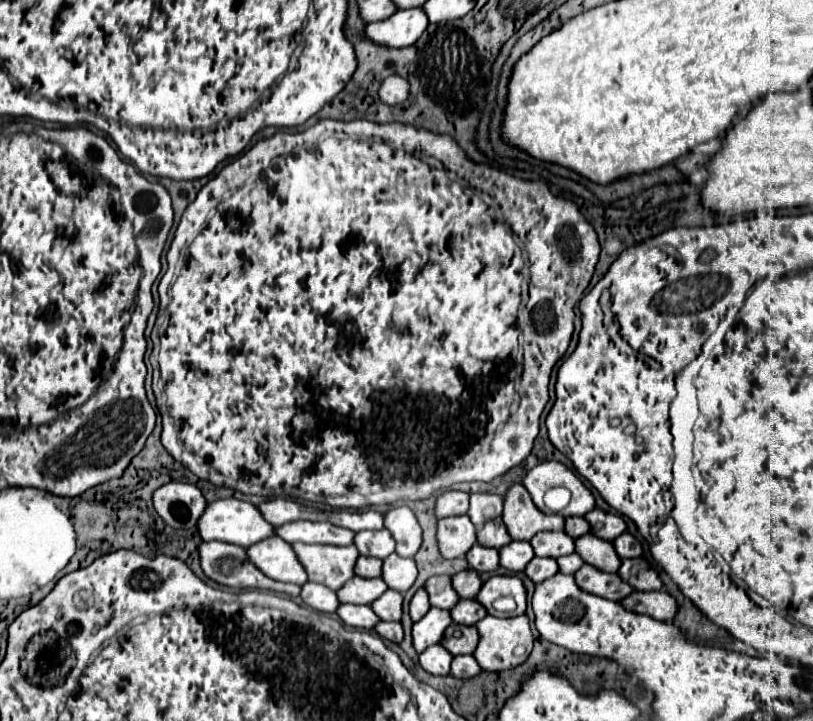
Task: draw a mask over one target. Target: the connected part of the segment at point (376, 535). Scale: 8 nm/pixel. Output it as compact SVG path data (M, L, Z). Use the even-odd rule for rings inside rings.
M387 529L381 531L361 531L355 535L355 547L359 555L369 555L369 557L379 557L385 559L395 551L395 541L389 535Z

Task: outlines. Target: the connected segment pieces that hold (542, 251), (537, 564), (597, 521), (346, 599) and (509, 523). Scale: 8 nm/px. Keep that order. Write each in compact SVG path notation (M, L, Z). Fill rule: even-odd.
M321 119L321 121L319 121L319 123L317 123L317 125L313 125L313 127L311 127L311 129L307 129L307 131L301 131L301 133L283 133L283 131L279 131L279 133L275 133L275 135L273 135L273 137L269 137L269 139L263 139L263 141L257 141L257 143L255 143L255 145L253 145L253 147L251 147L251 149L249 149L249 151L245 151L245 153L243 153L243 155L239 155L239 157L237 157L237 159L235 159L235 161L231 161L231 163L229 163L229 165L227 165L227 167L223 167L223 171L221 171L221 173L219 173L219 175L217 175L217 177L215 177L215 179L211 179L211 181L209 181L209 183L207 183L207 185L205 185L205 187L203 187L203 189L201 189L201 191L199 191L199 195L197 195L197 199L195 199L195 201L193 201L193 203L191 203L191 205L189 205L189 207L187 207L187 209L185 209L185 213L183 213L183 217L181 217L181 223L179 223L179 227L177 227L177 231L175 231L175 239L173 239L173 243L171 243L171 249L169 249L169 253L167 253L167 263L169 263L169 269L167 269L167 273L165 273L165 277L161 277L161 283L159 283L159 295L161 295L161 307L159 307L159 315L157 315L157 321L155 321L155 327L153 327L153 335L159 335L159 337L161 337L161 349L159 349L159 365L161 365L161 375L157 375L157 377L155 377L155 379L153 379L153 393L155 393L155 399L156 399L156 407L157 407L157 409L159 409L159 411L161 411L161 417L163 417L163 425L162 425L162 432L161 432L161 443L162 443L162 444L163 444L163 447L165 447L165 449L167 449L167 451L169 451L169 453L171 453L171 455L173 455L173 459L177 459L177 461L179 461L179 463L181 463L181 465L183 465L183 467L187 467L187 469L189 469L189 471L191 471L191 473L195 473L195 475L197 475L197 477L199 477L199 479L205 479L205 481L211 481L211 483L213 483L213 485L223 485L223 487L229 487L229 489L237 489L237 491L241 491L241 493L247 493L247 495L263 495L263 497L267 497L267 495L269 495L269 493L265 493L265 491L271 491L271 489L281 489L281 491L275 491L275 493L279 493L279 497L293 497L293 499L305 499L305 501L311 501L311 503L327 503L327 505L331 505L331 507L339 507L339 509L361 509L361 507L369 507L369 505L383 505L383 503L395 503L395 501L411 501L411 499L399 499L399 497L415 497L415 499L425 499L425 497L429 497L429 495L431 495L431 493L435 493L435 491L441 491L441 489L447 489L447 487L451 487L451 485L455 485L455 483L461 483L461 481L485 481L485 483L487 483L487 481L493 481L493 479L495 479L495 477L499 477L499 475L503 475L503 473L507 473L507 471L509 471L509 469L511 469L511 467L515 467L515 465L519 465L519 463L523 463L523 461L525 461L525 459L527 459L527 455L529 455L529 453L531 453L531 449L533 449L533 441L535 441L535 437L537 437L537 433L539 433L539 417L541 417L541 413L543 413L543 409L545 409L545 403L547 403L547 399L549 399L549 393L547 393L547 385L549 385L549 377L551 377L551 371L553 371L553 367L555 367L555 363L557 363L557 361L559 361L559 359L561 359L561 357L563 357L563 355L565 355L565 351L567 351L567 347L569 347L569 341L571 341L571 335L573 335L573 317L575 317L575 311L573 311L573 309L575 309L575 305L577 305L577 303L579 303L579 299L581 299L581 295L583 295L583 291L585 291L585 289L587 289L587 285L589 285L589 281L591 281L591 277L593 277L593 269L595 269L595 265L597 265L597 259L599 259L599 241L597 241L597 233L595 233L595 229L593 229L593 225L591 225L591 223L589 223L589 221L587 221L587 219L585 219L585 217L583 217L583 215L581 215L581 211L579 211L579 207L577 207L577 205L575 205L575 203L573 203L573 201L567 201L567 199L563 199L563 197L555 197L555 195L551 195L551 191L549 191L549 187L547 187L547 185L545 185L545 183L543 183L543 181L539 181L539 183L537 183L537 185L535 185L535 183L533 183L533 181L521 181L521 179L515 179L515 177L511 177L511 175L507 175L507 173L503 173L503 171L497 171L497 169L491 169L491 167L487 167L487 165L477 165L477 163L473 163L473 161L469 161L469 159L467 159L467 157L465 157L465 153L463 153L463 149L461 149L461 147L459 147L459 145L457 145L457 143L455 143L455 139L453 139L453 137L449 137L449 135L435 135L435 133L429 133L429 131L425 131L425 129L415 129L415 127L413 127L413 125L403 125L403 123L387 123L387 125L379 125L379 123L371 123L371 121L365 121L365 119L355 119L355 121L349 121L349 123L343 123L343 121L333 121L333 119ZM515 235L517 235L517 237L519 237L519 241L521 241L521 243L523 243L523 245L525 245L525 253L527 253L527 259L529 259L529 263L531 263L531 265L529 265L529 299L527 299L527 307L523 307L523 305L521 305L521 281L523 281L523 265L525 265L525 259L523 259L523 249L521 249L521 247L519 247L519 245L517 245L517 243L515 243ZM519 335L523 335L523 371L521 371L521 375L519 375L519 379L517 379L517 387L513 387L513 379L511 379L511 375L515 375L515 371L513 371L513 367L515 367L515 365L513 365L513 363L515 363L515 353L517 353L517 351L519 351ZM293 403L295 403L295 407L297 407L297 409L301 409L301 411L297 411L297 415L301 415L301 421L305 421L305 423L299 423L299 425L295 425L295 421L297 421L297 417L295 417L295 419L291 419L291 417L293 417L293 413L295 413L295 409L293 409L293 407L291 407L291 405L293 405Z
M535 557L529 561L529 565L525 567L525 575L533 581L533 583L541 583L545 579L549 579L551 575L555 575L559 571L557 561L555 559L541 559Z
M593 509L585 515L585 519L589 521L591 533L595 537L601 537L605 541L613 541L615 537L619 537L625 531L625 521L619 515L613 513L605 513L601 509Z
M353 577L349 579L339 591L337 597L341 603L357 603L357 605L371 605L377 597L381 597L387 591L387 585L381 577L377 579L361 579Z
M511 485L503 499L503 523L513 541L529 541L539 531L559 531L565 525L563 515L541 513L523 485Z

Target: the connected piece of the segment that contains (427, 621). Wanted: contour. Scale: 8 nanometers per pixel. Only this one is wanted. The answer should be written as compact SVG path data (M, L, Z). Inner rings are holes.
M431 607L431 609L427 611L427 615L413 625L413 647L415 647L415 651L421 653L421 651L425 651L429 645L439 643L449 623L451 623L449 611Z

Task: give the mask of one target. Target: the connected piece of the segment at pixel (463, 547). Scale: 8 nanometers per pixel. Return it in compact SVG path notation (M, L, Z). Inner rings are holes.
M467 515L445 517L437 521L437 547L445 559L463 557L475 543L475 525L469 523Z

